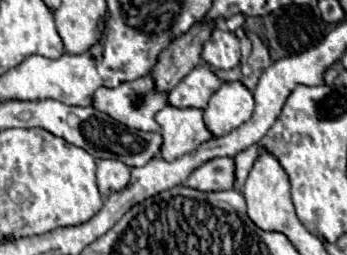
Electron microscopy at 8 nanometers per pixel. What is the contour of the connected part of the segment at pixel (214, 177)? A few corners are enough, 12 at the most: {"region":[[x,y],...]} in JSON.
{"region":[[213,158],[185,186],[201,192],[231,190],[235,160]]}

